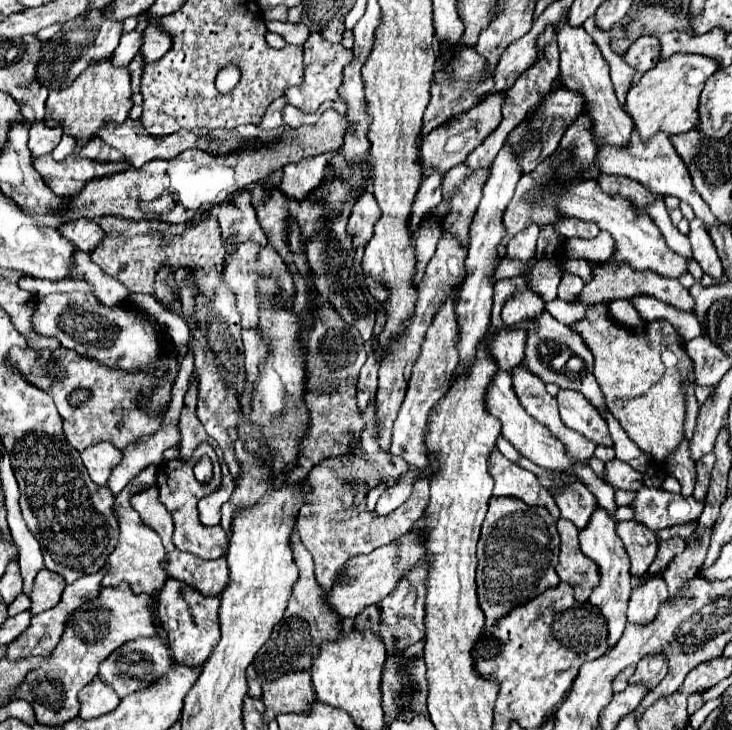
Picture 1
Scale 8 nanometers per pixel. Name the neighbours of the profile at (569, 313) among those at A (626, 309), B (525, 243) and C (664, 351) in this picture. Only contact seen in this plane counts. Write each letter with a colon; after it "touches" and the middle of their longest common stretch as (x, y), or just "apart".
A: apart
B: apart
C: touches (582, 317)

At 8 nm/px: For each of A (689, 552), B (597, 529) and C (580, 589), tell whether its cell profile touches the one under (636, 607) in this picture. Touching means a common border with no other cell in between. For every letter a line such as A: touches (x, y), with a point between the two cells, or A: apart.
A: touches (665, 583)
B: touches (627, 602)
C: apart

